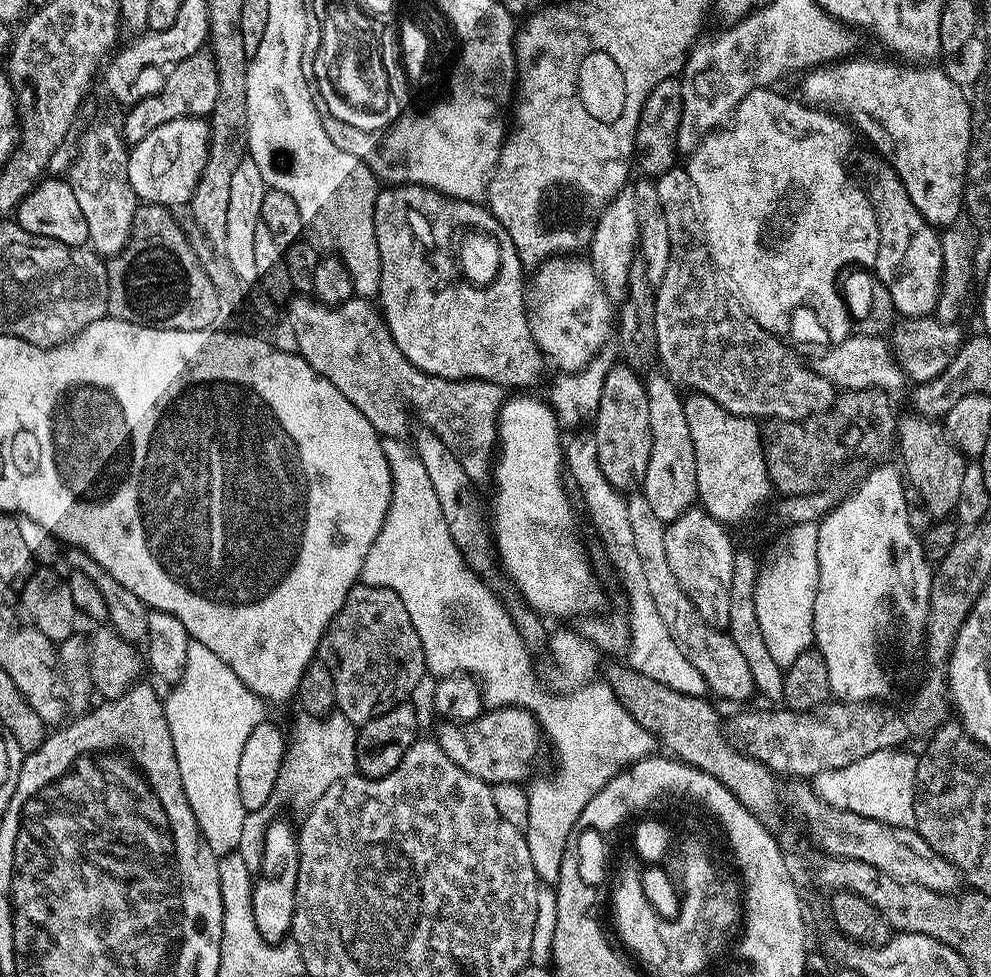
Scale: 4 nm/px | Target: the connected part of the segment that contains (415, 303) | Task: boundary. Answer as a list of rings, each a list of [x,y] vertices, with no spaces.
[[[402,184],[388,186],[377,191],[374,202],[374,234],[378,242],[378,254],[382,258],[382,278],[378,293],[378,308],[388,325],[388,333],[392,341],[402,350],[412,365],[431,376],[447,380],[485,380],[494,382],[505,390],[528,390],[531,384],[536,384],[544,376],[546,358],[540,353],[540,348],[534,342],[532,331],[528,325],[526,311],[526,269],[522,258],[516,249],[516,241],[506,234],[506,230],[493,218],[491,211],[483,203],[470,200],[457,200],[444,196],[433,188],[423,188],[420,184]]]

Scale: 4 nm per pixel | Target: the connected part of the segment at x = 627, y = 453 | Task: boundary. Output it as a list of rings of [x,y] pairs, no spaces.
[[[620,362],[617,368],[616,365],[609,367],[595,424],[598,466],[602,466],[602,474],[606,474],[610,486],[625,494],[639,489],[646,478],[646,464],[650,462],[650,410],[646,407],[644,380],[627,363]]]

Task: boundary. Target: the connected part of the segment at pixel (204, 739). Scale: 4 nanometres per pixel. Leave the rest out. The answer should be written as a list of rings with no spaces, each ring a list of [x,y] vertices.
[[[189,639],[186,646],[186,666],[182,678],[176,684],[171,685],[169,692],[172,693],[163,697],[164,715],[170,726],[170,738],[174,744],[173,756],[178,762],[178,774],[182,778],[182,790],[186,794],[186,802],[190,802],[190,810],[200,828],[200,838],[204,841],[205,848],[217,858],[230,855],[239,849],[242,838],[242,822],[246,815],[242,806],[242,797],[238,794],[238,762],[242,758],[242,746],[246,746],[246,738],[250,738],[250,734],[254,734],[254,726],[265,723],[265,701],[261,700],[258,694],[254,694],[254,690],[250,690],[246,686],[246,682],[242,682],[242,678],[238,678],[238,674],[234,674],[234,670],[230,670],[230,666],[226,666],[226,662],[222,662],[222,658],[218,658],[218,654],[214,654],[214,650],[209,650],[208,647],[202,646],[202,642],[193,639]]]

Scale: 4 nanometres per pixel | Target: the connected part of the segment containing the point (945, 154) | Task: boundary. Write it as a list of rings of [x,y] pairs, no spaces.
[[[845,58],[813,67],[803,77],[804,85],[799,93],[803,103],[835,110],[847,117],[858,132],[860,127],[861,134],[878,151],[884,152],[883,159],[890,162],[890,167],[906,186],[906,194],[910,194],[910,202],[918,206],[918,214],[937,230],[953,227],[965,211],[964,179],[972,145],[972,104],[969,97],[968,100],[964,97],[965,89],[955,84],[943,67],[915,68],[912,64],[895,64],[892,60],[856,59]]]

